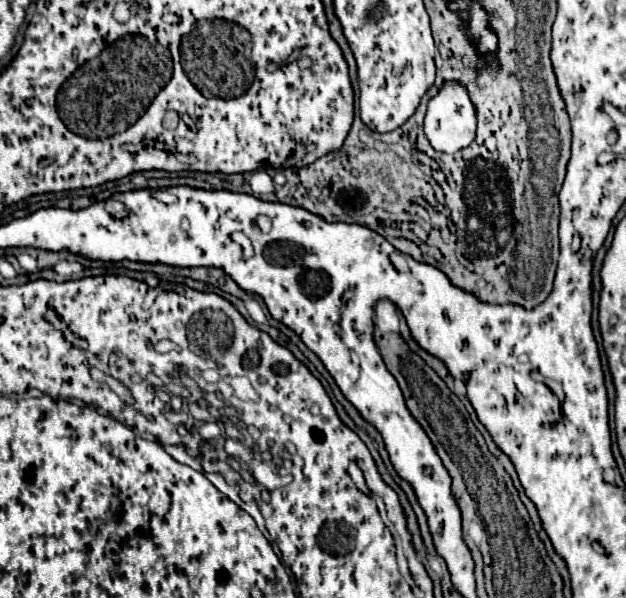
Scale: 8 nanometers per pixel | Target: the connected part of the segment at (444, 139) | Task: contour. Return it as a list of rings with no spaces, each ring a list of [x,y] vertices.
[[[444,83],[444,87],[440,87],[440,91],[428,101],[428,109],[424,117],[424,133],[430,145],[442,153],[456,153],[474,141],[476,111],[472,101],[468,99],[466,87],[460,87],[460,83]]]

